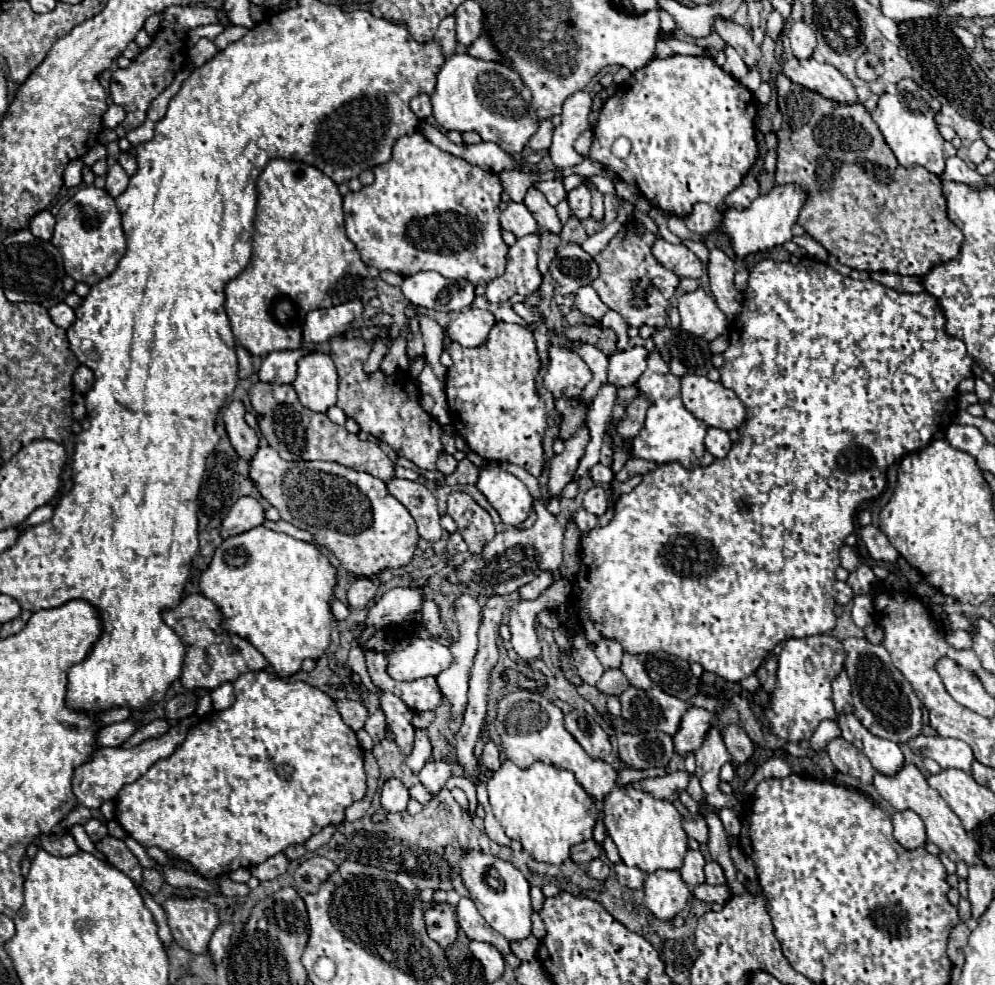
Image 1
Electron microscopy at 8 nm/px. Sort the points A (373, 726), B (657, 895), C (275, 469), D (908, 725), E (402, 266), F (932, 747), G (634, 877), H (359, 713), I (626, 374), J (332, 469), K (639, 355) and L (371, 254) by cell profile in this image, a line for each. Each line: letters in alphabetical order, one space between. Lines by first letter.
A
B
C J
D
E L
F
G
H
I K

